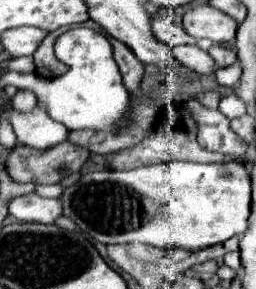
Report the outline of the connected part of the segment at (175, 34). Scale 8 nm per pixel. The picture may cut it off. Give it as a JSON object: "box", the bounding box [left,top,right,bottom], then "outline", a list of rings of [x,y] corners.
{"box":[152,18,196,48],"outline":[[[152,18],[152,30],[158,40],[166,42],[170,48],[176,48],[180,44],[196,44],[196,38],[188,36],[182,26],[170,22],[168,18]]]}

